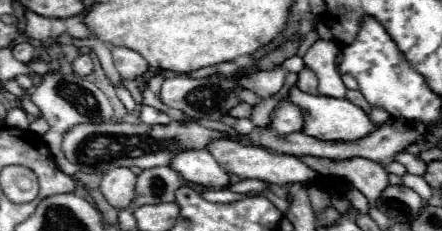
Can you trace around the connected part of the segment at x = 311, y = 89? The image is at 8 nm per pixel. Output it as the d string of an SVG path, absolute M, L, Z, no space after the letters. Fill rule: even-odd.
M304 67L300 73L298 73L298 81L296 85L300 91L304 93L310 93L310 95L318 95L318 79L316 79L316 73L310 69L310 67Z

